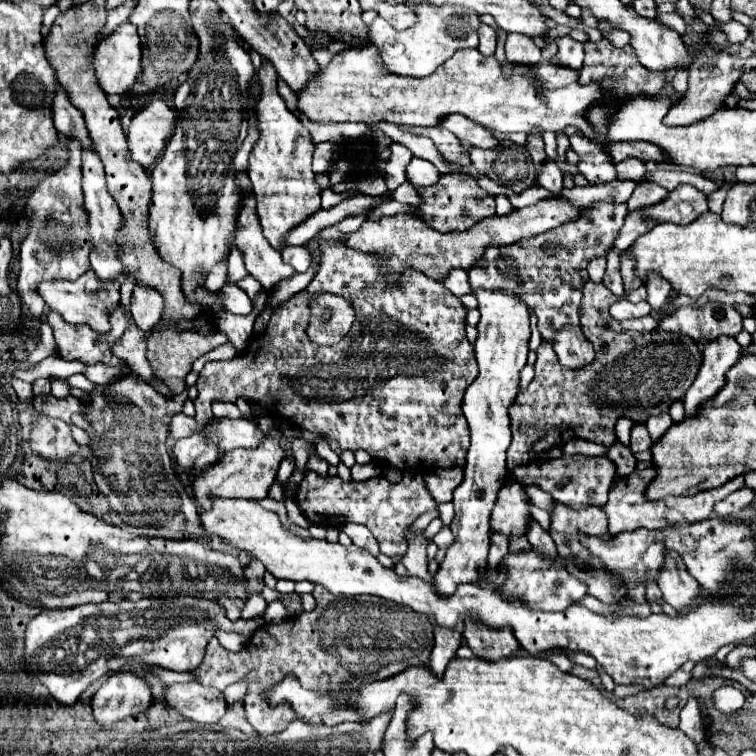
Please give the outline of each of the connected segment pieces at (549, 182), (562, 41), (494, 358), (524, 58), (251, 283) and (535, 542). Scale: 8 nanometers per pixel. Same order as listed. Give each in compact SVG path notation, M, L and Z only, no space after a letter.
M547 160L537 176L537 182L547 188L553 194L559 194L563 190L563 172L557 168L557 164L553 160Z
M561 36L555 38L557 44L557 54L551 58L553 64L563 64L573 70L581 70L583 66L583 44L575 42L571 36Z
M475 290L479 300L479 336L475 342L475 356L479 364L477 380L467 388L463 400L463 412L471 432L471 446L467 452L465 478L453 492L455 518L451 522L451 532L455 542L447 548L445 560L439 564L437 574L433 576L435 592L441 596L451 596L459 584L477 584L483 582L483 570L487 568L489 552L489 516L495 504L497 492L503 486L505 452L511 444L509 428L509 406L513 404L519 392L519 372L527 364L529 354L529 308L507 290Z
M509 33L504 48L511 63L537 64L542 61L541 49L523 34Z
M247 276L247 278L243 278L241 282L237 282L237 286L239 286L241 290L245 290L245 292L249 294L249 298L251 298L251 300L255 300L257 292L261 290L261 284L255 280L253 276Z
M531 520L531 524L529 524L527 540L529 540L529 544L531 544L537 552L543 552L543 556L557 556L555 542L551 540L549 532L545 532L535 520Z

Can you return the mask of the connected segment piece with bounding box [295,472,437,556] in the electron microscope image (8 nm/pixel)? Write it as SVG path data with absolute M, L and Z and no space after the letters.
M307 472L297 488L295 502L303 510L305 518L311 520L311 524L339 528L347 522L355 522L367 526L375 536L375 540L379 542L379 548L385 556L403 554L403 550L407 548L407 540L403 540L403 528L407 528L407 524L411 524L423 512L437 508L435 500L429 496L427 488L423 486L423 476L419 472L403 472L401 482L397 484L385 480L383 476L365 482L353 482L353 480L343 482L339 476L323 478L317 472Z

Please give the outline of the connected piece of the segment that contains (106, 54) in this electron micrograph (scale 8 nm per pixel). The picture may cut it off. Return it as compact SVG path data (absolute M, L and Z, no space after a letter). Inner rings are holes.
M123 22L113 34L107 34L103 40L99 40L97 48L93 48L93 68L97 74L99 86L105 90L105 94L127 94L131 86L137 82L141 68L141 40L137 34L137 28L131 22Z

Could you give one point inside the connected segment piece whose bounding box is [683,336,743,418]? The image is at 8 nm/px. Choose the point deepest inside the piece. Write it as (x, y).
(719, 356)

